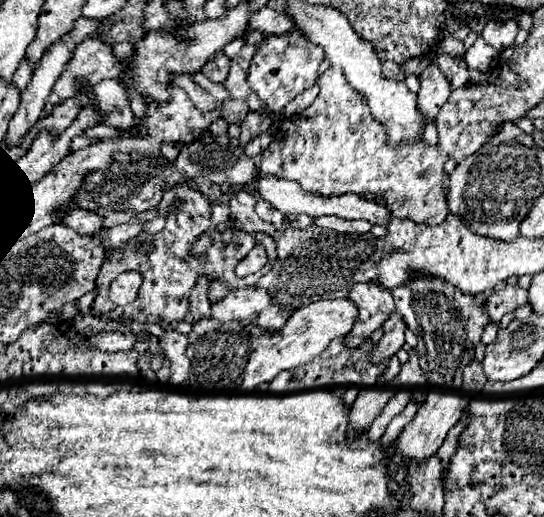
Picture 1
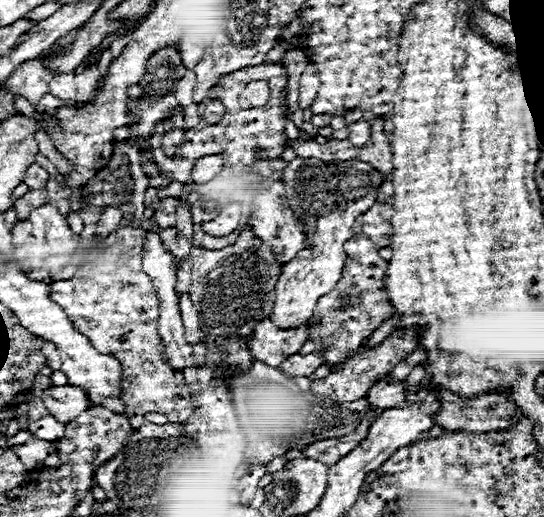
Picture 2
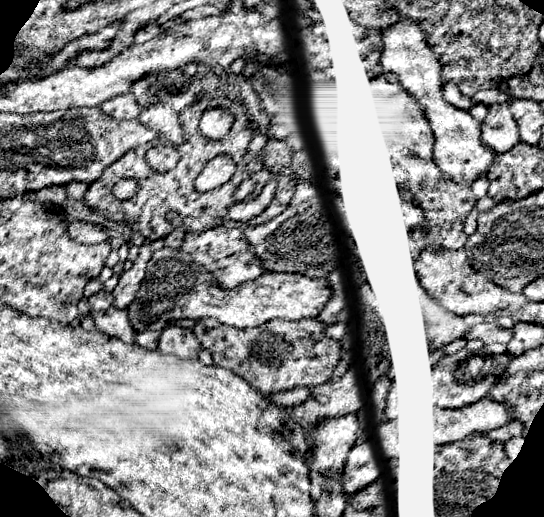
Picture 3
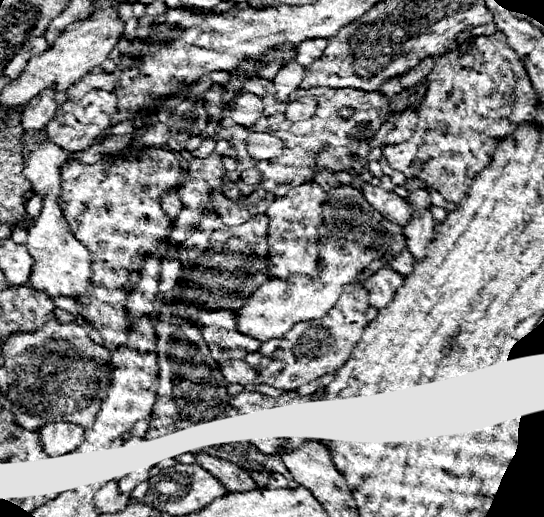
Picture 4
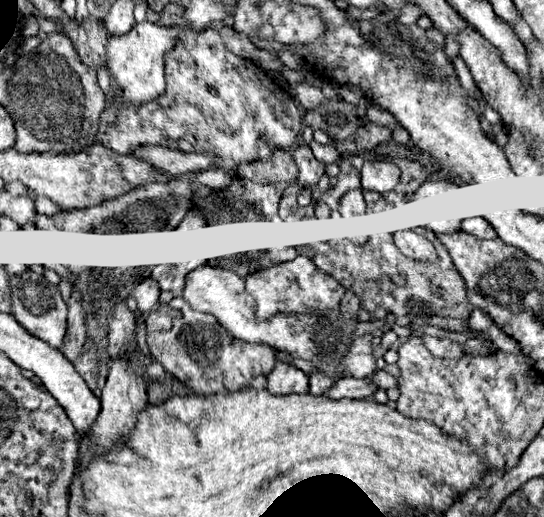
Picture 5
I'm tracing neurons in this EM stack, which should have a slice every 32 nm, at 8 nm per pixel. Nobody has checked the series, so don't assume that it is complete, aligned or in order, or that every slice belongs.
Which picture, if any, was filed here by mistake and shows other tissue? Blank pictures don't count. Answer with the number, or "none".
none

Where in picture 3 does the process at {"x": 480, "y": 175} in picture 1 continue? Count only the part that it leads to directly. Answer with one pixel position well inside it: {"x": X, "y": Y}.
{"x": 515, "y": 242}

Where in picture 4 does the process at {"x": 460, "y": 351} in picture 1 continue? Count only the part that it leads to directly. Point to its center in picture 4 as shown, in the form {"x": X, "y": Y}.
{"x": 191, "y": 398}

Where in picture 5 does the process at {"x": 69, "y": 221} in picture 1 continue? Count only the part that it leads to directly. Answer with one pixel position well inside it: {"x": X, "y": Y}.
{"x": 475, "y": 224}

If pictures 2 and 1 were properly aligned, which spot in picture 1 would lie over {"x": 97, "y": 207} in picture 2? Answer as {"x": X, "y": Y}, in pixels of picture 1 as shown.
{"x": 243, "y": 130}

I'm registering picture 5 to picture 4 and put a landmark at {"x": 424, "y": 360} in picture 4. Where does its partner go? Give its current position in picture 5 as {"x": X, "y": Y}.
{"x": 248, "y": 476}

